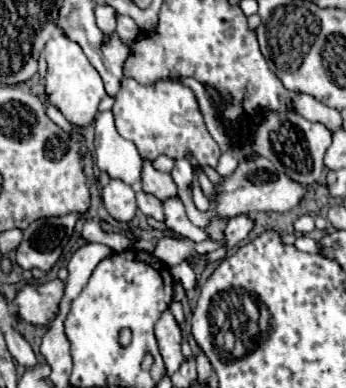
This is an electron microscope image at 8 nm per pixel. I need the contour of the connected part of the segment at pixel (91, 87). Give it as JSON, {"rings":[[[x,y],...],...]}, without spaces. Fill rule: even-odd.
{"rings":[[[57,33],[53,39],[45,43],[43,57],[47,61],[47,73],[45,73],[45,95],[51,105],[55,105],[65,119],[75,127],[85,127],[95,119],[99,101],[107,95],[103,89],[103,81],[97,73],[97,69],[89,63],[83,49],[69,41],[63,33]]]}

